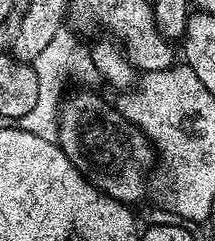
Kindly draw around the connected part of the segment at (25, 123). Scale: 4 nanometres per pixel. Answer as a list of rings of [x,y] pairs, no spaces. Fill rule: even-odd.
[[[62,26],[59,31],[55,31],[55,36],[47,43],[45,50],[42,50],[42,54],[38,56],[33,62],[33,70],[35,71],[36,79],[39,82],[39,101],[35,108],[32,109],[24,117],[18,118],[17,127],[21,130],[25,130],[31,133],[31,135],[36,135],[39,139],[47,139],[48,141],[56,141],[58,137],[58,110],[61,101],[64,100],[66,91],[68,90],[67,85],[70,82],[79,83],[81,87],[93,87],[100,82],[100,77],[98,75],[98,68],[95,67],[93,52],[90,46],[85,45],[83,42],[79,41],[78,37],[71,31],[68,30],[68,26]]]

